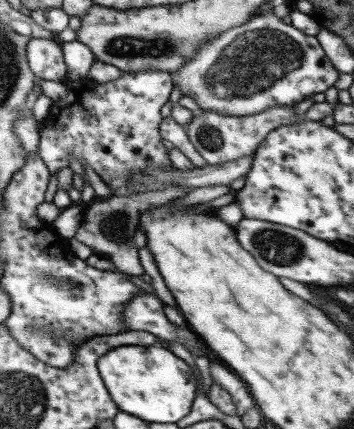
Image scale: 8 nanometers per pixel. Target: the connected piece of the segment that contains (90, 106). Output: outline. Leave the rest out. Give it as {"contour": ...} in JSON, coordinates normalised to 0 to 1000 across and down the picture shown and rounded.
{"contour":[[[96,86],[85,91],[71,107],[73,145],[93,175],[124,189],[161,189],[175,193],[189,207],[184,226],[167,235],[147,238],[141,261],[116,284],[119,296],[107,303],[107,352],[105,361],[121,373],[136,394],[138,408],[161,403],[164,394],[192,389],[195,361],[220,378],[234,371],[251,382],[251,389],[282,413],[285,422],[308,441],[331,448],[347,443],[345,455],[364,450],[390,450],[393,445],[460,441],[475,434],[517,436],[517,431],[492,431],[492,427],[458,427],[458,431],[424,431],[412,441],[407,431],[367,427],[367,413],[387,401],[415,392],[466,392],[469,396],[500,396],[486,389],[472,345],[455,336],[455,317],[446,308],[449,284],[460,277],[449,266],[449,254],[472,240],[475,221],[489,205],[483,175],[466,166],[381,166],[345,168],[342,179],[319,191],[297,196],[268,196],[257,179],[223,179],[223,186],[189,186],[184,179],[186,156],[175,135],[175,114],[169,98],[158,89],[121,91]]]}

